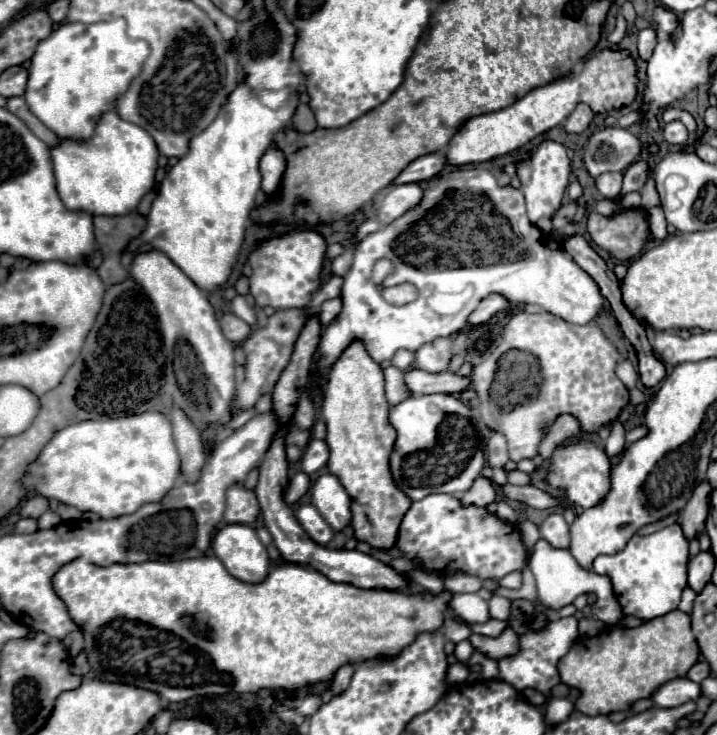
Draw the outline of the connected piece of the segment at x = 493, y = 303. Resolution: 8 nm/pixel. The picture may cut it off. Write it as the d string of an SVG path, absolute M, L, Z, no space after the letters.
M489 294L487 298L481 300L477 310L473 310L473 314L469 316L469 324L473 324L473 326L485 324L485 322L489 322L491 316L495 316L497 312L501 312L505 308L507 308L507 300L501 294Z

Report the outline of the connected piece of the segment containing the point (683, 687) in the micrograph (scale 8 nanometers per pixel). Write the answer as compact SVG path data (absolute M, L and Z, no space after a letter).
M675 678L669 684L663 684L653 694L653 702L661 708L673 708L691 700L695 702L699 696L701 696L701 686L697 682L689 682L689 678Z

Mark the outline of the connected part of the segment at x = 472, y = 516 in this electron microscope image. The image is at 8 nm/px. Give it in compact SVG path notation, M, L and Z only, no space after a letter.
M429 494L427 498L413 502L407 514L403 516L395 546L417 568L431 574L439 574L441 578L455 572L465 572L481 580L497 580L509 572L523 570L527 564L527 548L523 544L519 524L509 524L501 520L497 514L491 514L485 506L461 506L461 500L453 494Z

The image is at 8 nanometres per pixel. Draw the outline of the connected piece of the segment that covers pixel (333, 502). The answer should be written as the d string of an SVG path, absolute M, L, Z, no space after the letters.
M323 474L313 484L313 506L317 506L319 514L333 526L335 532L341 532L345 526L351 524L351 500L341 482L333 474Z

